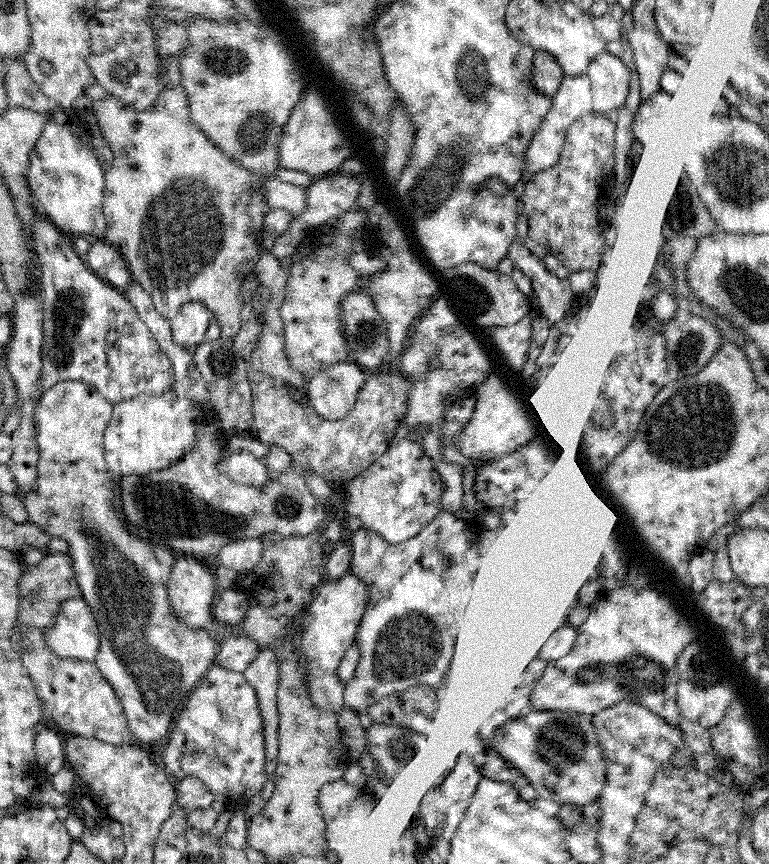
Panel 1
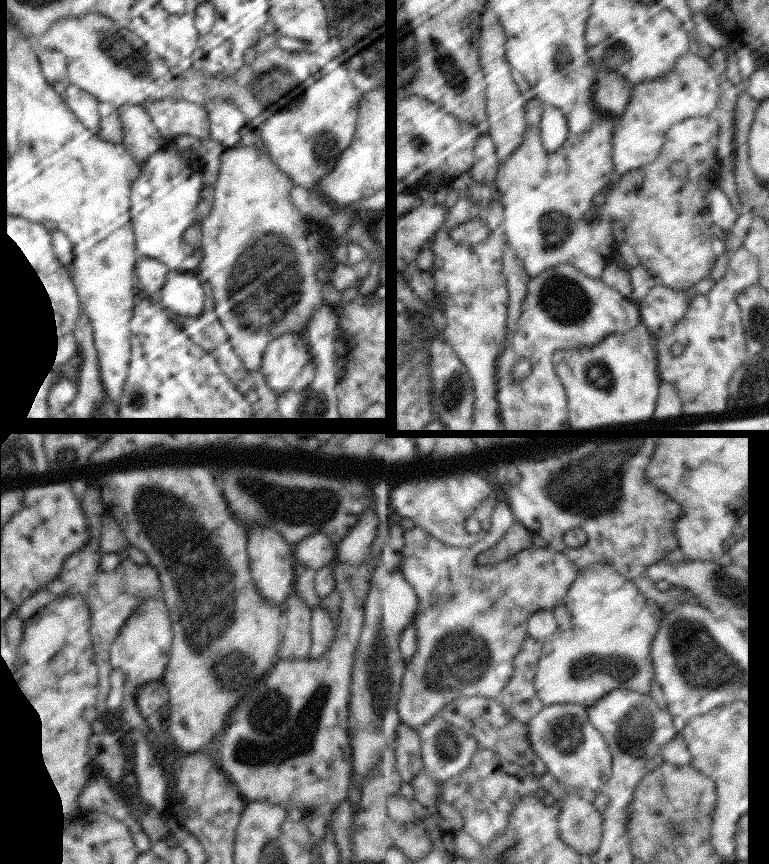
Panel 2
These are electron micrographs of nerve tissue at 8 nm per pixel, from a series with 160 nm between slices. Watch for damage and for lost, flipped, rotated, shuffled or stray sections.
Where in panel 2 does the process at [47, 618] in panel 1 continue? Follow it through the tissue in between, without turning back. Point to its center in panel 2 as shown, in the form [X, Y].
[112, 596]

